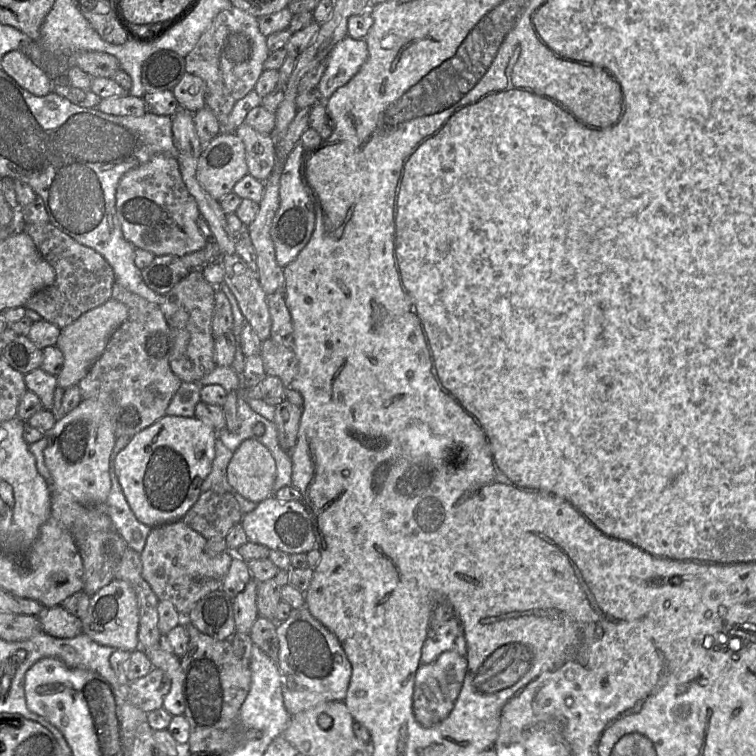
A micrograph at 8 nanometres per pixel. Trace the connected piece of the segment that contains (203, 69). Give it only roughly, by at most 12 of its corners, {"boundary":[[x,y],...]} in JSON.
{"boundary":[[232,6],[185,57],[221,127],[270,53],[258,18]]}

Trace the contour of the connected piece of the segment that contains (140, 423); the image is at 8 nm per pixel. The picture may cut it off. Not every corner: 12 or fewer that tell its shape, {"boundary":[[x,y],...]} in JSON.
{"boundary":[[116,281],[128,317],[80,380],[133,437],[182,381],[160,306]]}

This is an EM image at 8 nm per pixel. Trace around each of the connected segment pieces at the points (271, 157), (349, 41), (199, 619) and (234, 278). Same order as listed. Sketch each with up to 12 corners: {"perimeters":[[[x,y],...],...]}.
{"perimeters":[[[246,123],[248,174],[265,182],[276,164],[276,142]],[[346,36],[329,53],[321,101],[347,84],[368,58],[366,38]],[[212,591],[187,620],[203,634],[230,640],[232,599]],[[235,254],[221,256],[224,283],[261,341],[271,337],[267,294]]]}

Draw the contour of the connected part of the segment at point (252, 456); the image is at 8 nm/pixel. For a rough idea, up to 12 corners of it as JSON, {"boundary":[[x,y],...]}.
{"boundary":[[260,442],[233,451],[227,482],[260,503],[273,495],[276,461]]}

